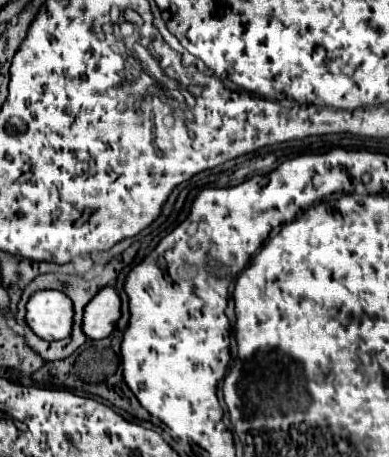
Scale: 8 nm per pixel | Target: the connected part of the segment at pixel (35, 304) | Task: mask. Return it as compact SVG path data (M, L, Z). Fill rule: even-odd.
M56 289L36 291L26 305L26 321L32 331L46 341L66 339L74 325L72 299Z

